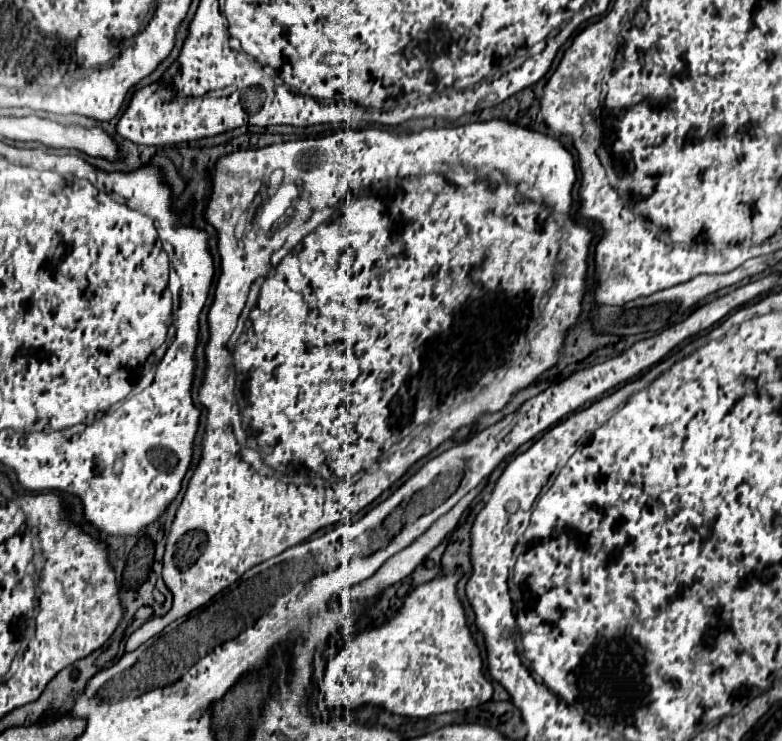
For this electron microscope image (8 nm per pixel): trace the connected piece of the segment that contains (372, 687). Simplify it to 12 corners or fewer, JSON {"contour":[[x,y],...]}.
{"contour":[[455,586],[327,660],[321,718],[361,704],[409,718],[493,694]]}

